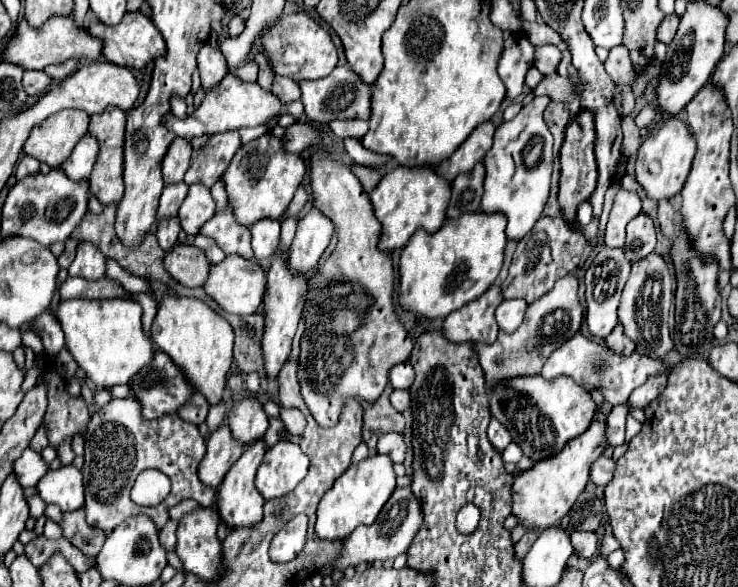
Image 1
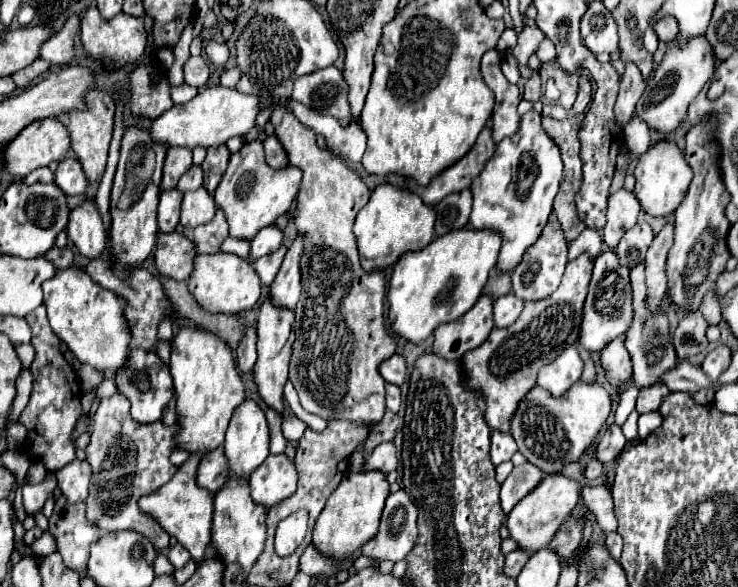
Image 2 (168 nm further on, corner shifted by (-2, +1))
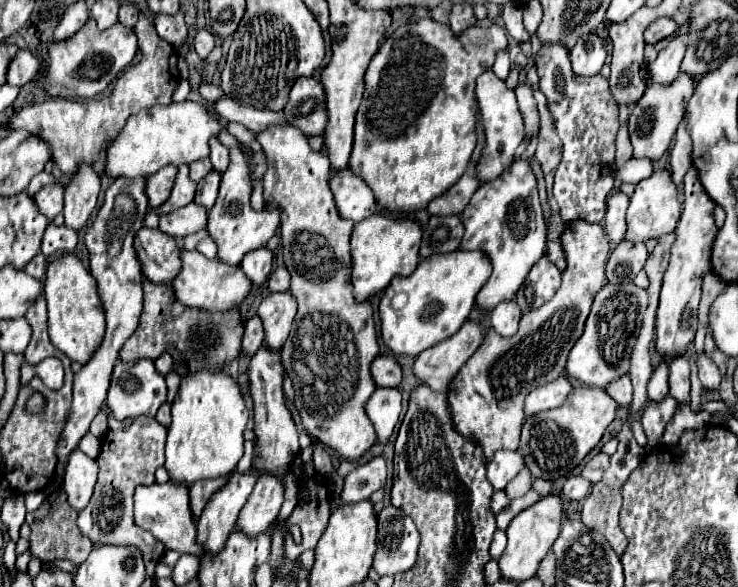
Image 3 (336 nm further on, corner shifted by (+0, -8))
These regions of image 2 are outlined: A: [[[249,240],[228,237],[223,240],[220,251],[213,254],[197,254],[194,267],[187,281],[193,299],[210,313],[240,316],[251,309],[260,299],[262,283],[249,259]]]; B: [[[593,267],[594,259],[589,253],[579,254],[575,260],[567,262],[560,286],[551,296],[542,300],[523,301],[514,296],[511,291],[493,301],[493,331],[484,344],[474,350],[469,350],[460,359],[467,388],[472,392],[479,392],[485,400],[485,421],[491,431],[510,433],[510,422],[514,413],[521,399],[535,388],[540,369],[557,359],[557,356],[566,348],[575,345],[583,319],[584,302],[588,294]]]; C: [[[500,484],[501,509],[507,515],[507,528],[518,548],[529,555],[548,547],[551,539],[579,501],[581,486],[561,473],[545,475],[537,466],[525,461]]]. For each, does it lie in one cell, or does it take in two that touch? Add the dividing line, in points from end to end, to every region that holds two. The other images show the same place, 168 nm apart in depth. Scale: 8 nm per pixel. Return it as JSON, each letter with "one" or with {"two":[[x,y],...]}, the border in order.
{"A":{"two":[[220,251],[239,255],[249,261]]},"B":{"two":[[524,301],[518,317],[512,323],[505,327],[494,327]]},"C":{"two":[[546,476],[508,512],[508,515]]}}

